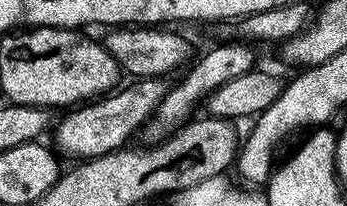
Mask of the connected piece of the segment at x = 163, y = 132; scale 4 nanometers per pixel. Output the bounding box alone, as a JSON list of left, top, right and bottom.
[143,41,258,143]

